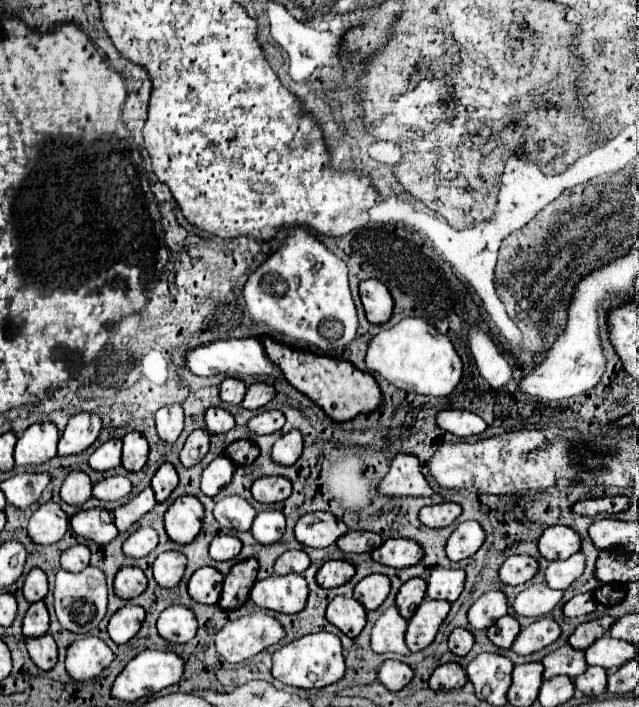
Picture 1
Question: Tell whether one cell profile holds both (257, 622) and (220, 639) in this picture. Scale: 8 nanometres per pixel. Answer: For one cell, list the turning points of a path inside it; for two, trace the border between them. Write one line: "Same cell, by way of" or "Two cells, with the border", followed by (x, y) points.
Same cell, by way of (237, 630)

